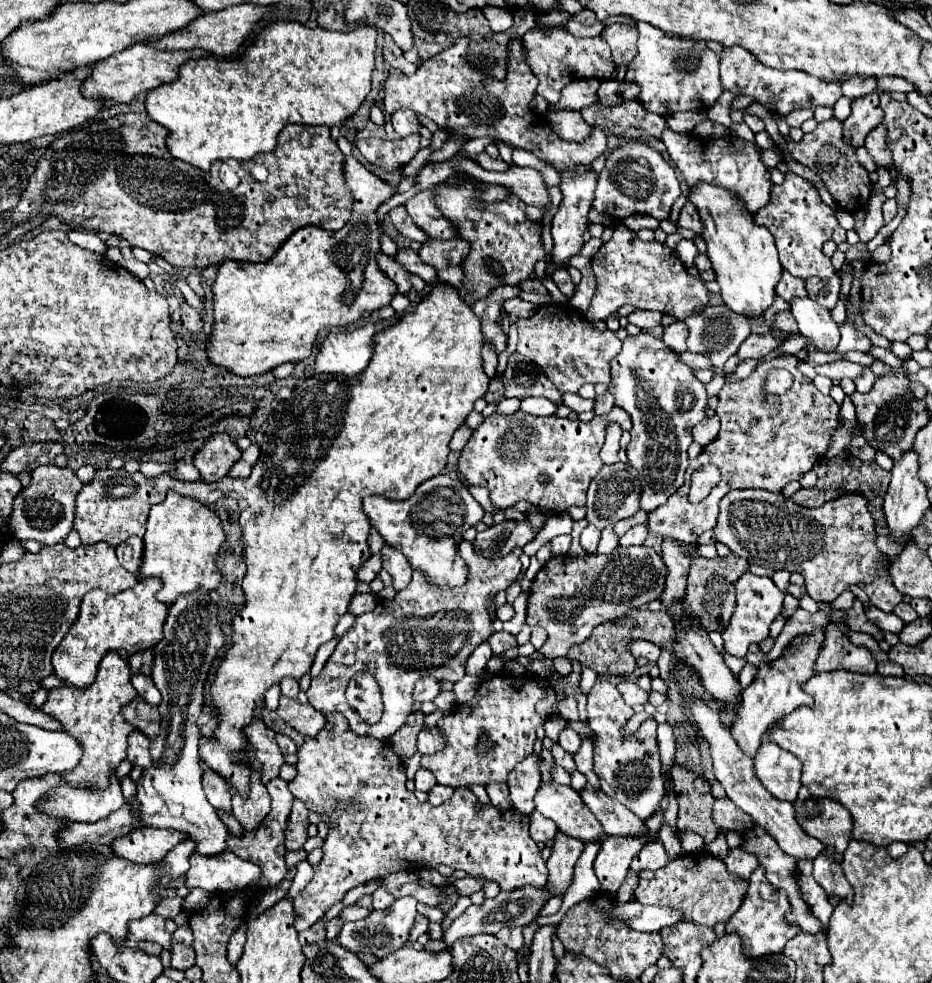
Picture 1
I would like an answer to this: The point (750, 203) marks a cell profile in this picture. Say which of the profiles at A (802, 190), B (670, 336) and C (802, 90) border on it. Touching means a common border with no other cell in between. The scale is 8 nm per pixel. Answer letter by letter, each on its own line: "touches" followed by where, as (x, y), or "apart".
A: touches (768, 200)
B: apart
C: apart

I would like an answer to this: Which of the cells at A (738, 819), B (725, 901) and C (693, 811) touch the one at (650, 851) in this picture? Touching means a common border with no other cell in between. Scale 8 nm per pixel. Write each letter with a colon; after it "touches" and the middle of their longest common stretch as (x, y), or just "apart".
A: apart
B: touches (662, 866)
C: apart

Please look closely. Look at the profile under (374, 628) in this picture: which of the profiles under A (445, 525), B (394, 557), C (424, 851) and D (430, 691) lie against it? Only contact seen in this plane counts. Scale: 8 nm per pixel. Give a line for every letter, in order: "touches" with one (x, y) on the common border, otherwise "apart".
A: touches (448, 586)
B: touches (408, 582)
C: touches (353, 731)
D: touches (419, 679)

